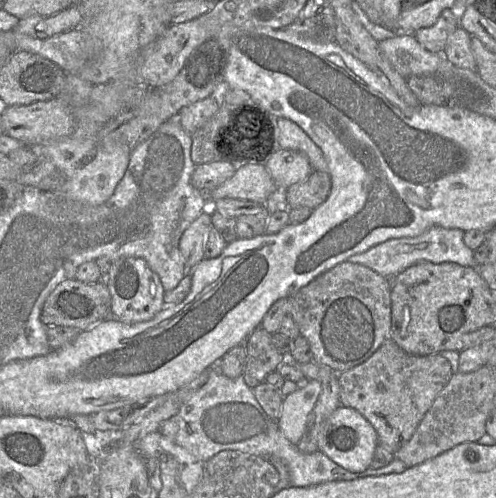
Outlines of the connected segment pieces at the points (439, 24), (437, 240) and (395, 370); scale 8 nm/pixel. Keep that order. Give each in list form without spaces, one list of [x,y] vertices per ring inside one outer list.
[[[444,9],[430,27],[418,29],[414,35],[419,44],[432,53],[443,53],[448,37],[459,27],[451,9]]]
[[[433,226],[415,237],[387,240],[363,253],[349,257],[347,261],[362,264],[388,279],[396,277],[408,267],[421,261],[428,261],[434,264],[456,263],[464,267],[477,267],[474,261],[473,250],[464,243],[464,233],[460,229]]]
[[[387,340],[363,363],[338,373],[340,404],[358,411],[368,420],[378,435],[379,444],[394,453],[413,436],[425,413],[453,374],[450,362],[440,354],[411,355],[403,351],[394,341]]]

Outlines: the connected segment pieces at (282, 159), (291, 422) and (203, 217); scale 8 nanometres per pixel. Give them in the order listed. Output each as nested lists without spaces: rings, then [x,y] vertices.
[[[280,149],[265,163],[278,189],[287,190],[304,181],[314,170],[302,152]]]
[[[309,380],[307,385],[284,397],[278,426],[284,436],[298,444],[305,431],[309,414],[313,410],[322,390],[318,380]]]
[[[211,209],[203,212],[184,231],[179,249],[184,258],[186,275],[204,259],[205,243],[212,227]]]

